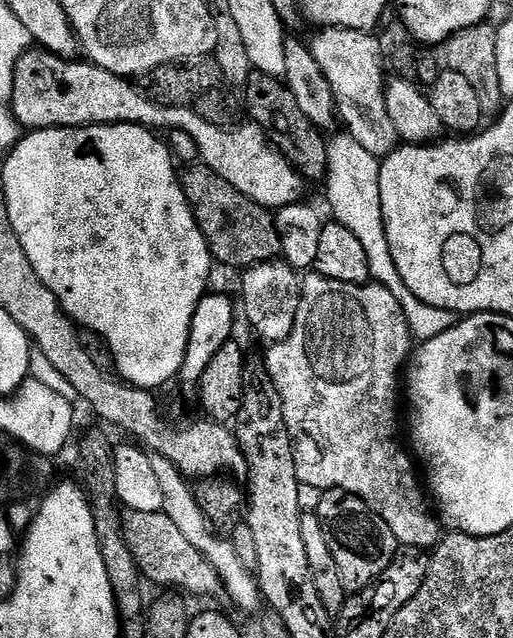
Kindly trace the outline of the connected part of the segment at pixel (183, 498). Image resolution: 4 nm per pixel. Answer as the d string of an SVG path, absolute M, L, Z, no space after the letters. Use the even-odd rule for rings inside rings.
M152 453L149 457L149 465L153 467L153 472L157 475L157 481L161 488L161 500L163 501L163 513L169 516L169 520L173 520L173 524L177 524L177 529L183 533L189 540L189 544L193 544L193 548L197 548L197 552L201 552L209 560L209 564L213 564L213 568L217 572L217 576L221 576L223 581L223 589L226 597L231 597L231 602L239 610L251 614L258 606L261 606L261 595L259 593L259 580L249 568L245 568L241 564L240 557L234 551L234 546L226 537L220 536L213 529L207 517L201 512L201 508L195 499L194 489L189 485L188 479L170 462L165 456Z

